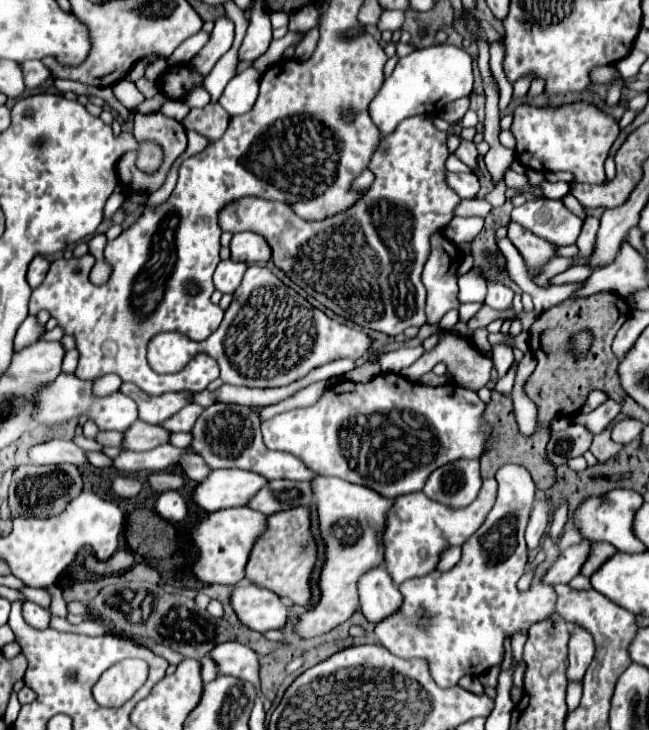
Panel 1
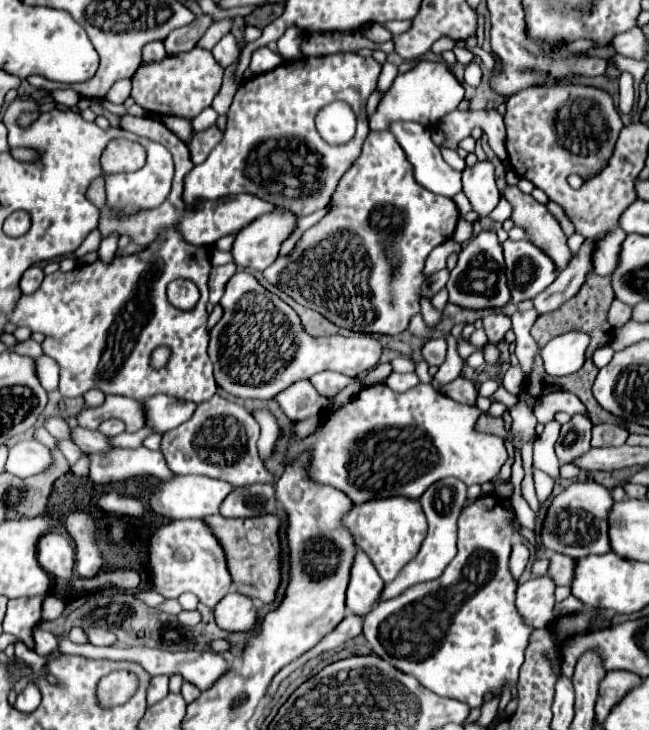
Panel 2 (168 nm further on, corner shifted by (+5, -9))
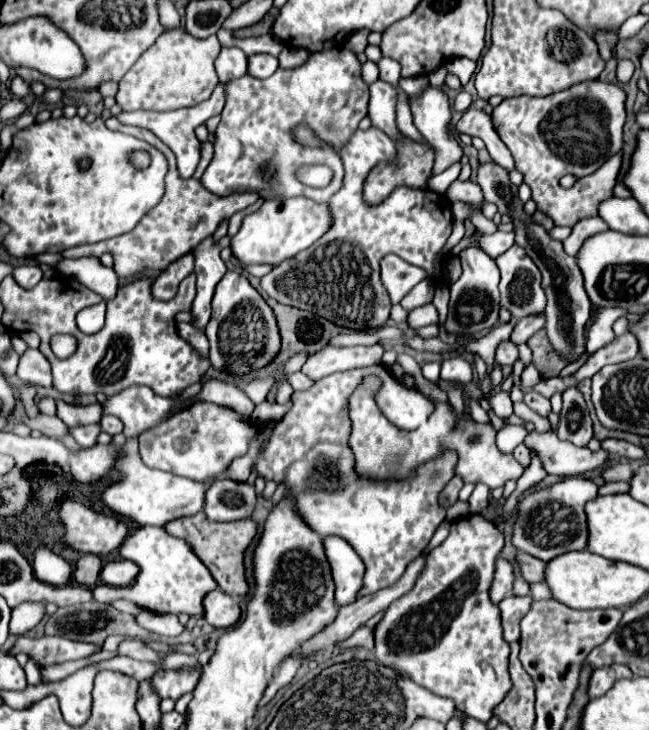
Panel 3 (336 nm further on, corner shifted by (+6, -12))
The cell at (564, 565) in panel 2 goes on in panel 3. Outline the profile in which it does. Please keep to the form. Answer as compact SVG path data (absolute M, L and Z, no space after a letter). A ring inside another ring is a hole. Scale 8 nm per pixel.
M517 552L517 562L521 566L521 576L535 584L535 582L545 582L545 570L547 570L547 562L531 556L531 554L525 554L525 552Z

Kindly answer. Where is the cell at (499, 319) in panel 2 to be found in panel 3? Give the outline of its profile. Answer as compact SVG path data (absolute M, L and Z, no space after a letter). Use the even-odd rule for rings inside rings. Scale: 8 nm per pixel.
M503 340L499 346L497 346L497 352L495 352L495 362L501 364L501 366L511 366L513 362L517 360L517 346L511 342L511 340Z

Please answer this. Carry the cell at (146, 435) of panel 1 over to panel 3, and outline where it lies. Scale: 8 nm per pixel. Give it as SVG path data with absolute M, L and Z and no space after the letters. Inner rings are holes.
M37 416L37 418L27 418L25 424L31 428L31 430L41 430L45 436L53 436L53 438L65 438L65 436L71 436L69 432L69 426L63 424L57 416Z

